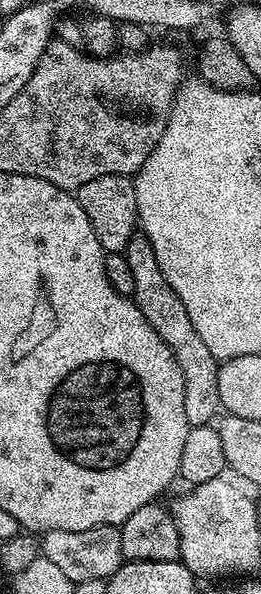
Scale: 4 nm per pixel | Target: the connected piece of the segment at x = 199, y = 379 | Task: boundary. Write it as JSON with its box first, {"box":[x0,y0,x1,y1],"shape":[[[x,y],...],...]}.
{"box":[123,233,222,427],"shape":[[[134,233],[123,254],[127,257],[127,265],[131,265],[131,274],[135,280],[135,289],[131,296],[133,302],[137,304],[143,317],[147,317],[151,329],[155,329],[155,333],[159,333],[159,337],[167,341],[167,349],[175,353],[175,361],[179,361],[179,369],[183,373],[183,406],[187,412],[187,421],[190,427],[208,427],[218,418],[217,411],[222,410],[217,372],[219,360],[213,356],[211,349],[207,349],[199,333],[195,333],[195,325],[191,325],[191,317],[187,317],[183,301],[179,301],[175,289],[167,285],[163,269],[159,269],[159,261],[155,261],[151,241],[147,241],[143,234]]]}

